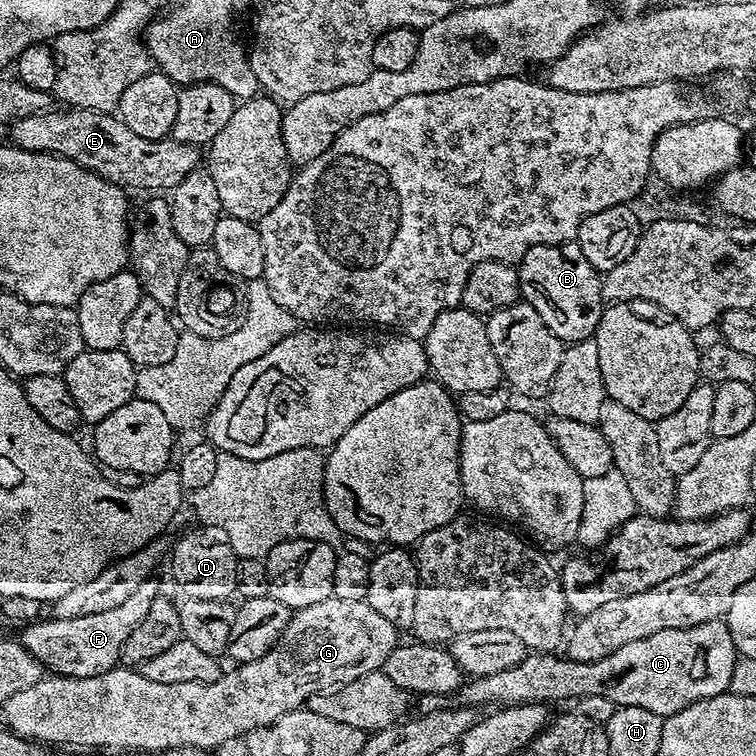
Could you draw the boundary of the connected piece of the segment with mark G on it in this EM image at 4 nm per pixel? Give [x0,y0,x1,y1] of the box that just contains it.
[2,595,398,754]

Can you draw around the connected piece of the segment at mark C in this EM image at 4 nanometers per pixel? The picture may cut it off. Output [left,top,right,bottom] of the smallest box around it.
[455,619,738,718]

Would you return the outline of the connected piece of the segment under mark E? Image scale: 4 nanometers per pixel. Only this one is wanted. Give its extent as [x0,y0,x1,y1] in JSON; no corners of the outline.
[10,108,202,190]

